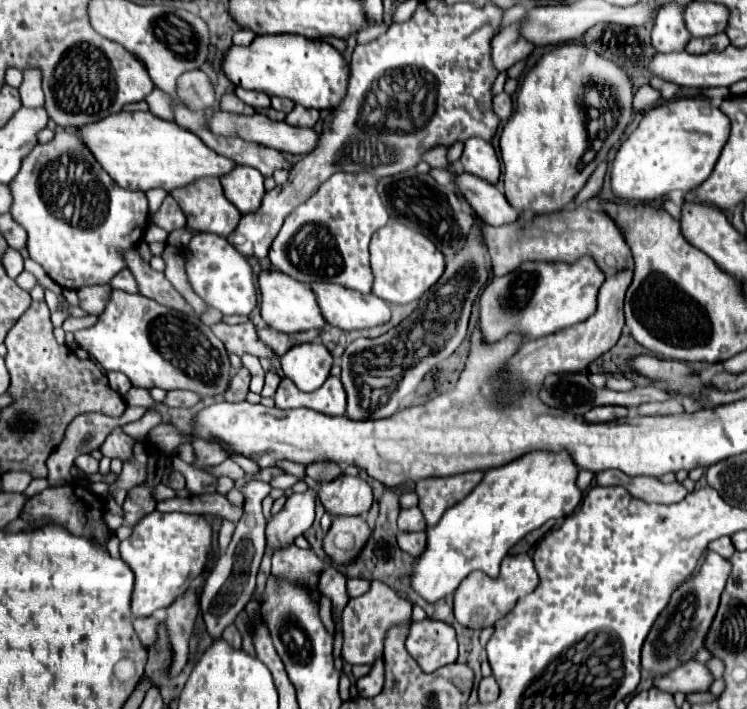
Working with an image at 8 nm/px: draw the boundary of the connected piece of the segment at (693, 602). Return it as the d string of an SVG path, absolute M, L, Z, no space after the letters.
M708 552L704 564L696 574L692 574L684 584L680 584L678 592L672 594L668 608L656 618L652 624L652 632L648 632L642 648L642 668L652 676L664 676L672 668L678 668L684 662L690 662L698 650L704 648L704 636L712 624L712 616L716 616L716 608L720 604L720 594L730 576L730 562L716 552Z

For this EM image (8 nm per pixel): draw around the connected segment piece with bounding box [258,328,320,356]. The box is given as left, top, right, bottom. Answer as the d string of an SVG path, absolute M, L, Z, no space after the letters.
M264 328L258 330L258 336L262 338L262 342L266 342L278 356L282 356L284 352L288 352L292 346L304 344L304 342L314 342L320 332L296 332L296 334L284 334L284 332L276 332L274 328Z

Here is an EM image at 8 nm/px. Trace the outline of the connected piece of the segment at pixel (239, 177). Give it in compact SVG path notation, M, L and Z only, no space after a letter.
M236 164L236 168L232 168L232 176L224 176L224 180L220 182L226 198L242 214L254 212L260 206L262 196L266 194L264 176L258 170L248 168L244 164Z

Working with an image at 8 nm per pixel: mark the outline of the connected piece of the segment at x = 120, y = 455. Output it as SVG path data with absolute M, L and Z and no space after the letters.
M116 428L116 430L106 438L106 442L102 444L100 452L102 452L104 456L108 456L108 458L118 458L118 460L122 460L122 462L128 462L128 460L132 458L132 448L134 448L134 444L136 444L134 438L126 436L126 434L122 432L122 428Z

